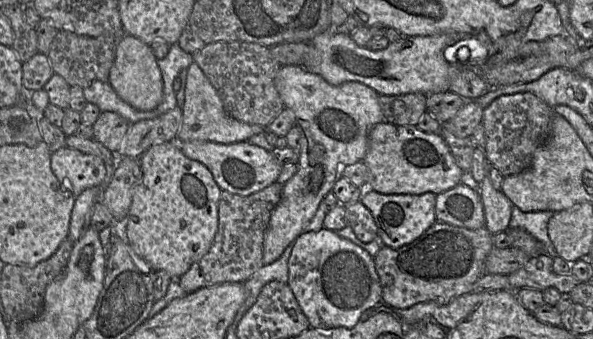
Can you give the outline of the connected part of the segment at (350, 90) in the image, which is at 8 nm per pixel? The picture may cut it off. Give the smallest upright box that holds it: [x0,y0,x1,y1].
[263,66,384,264]

